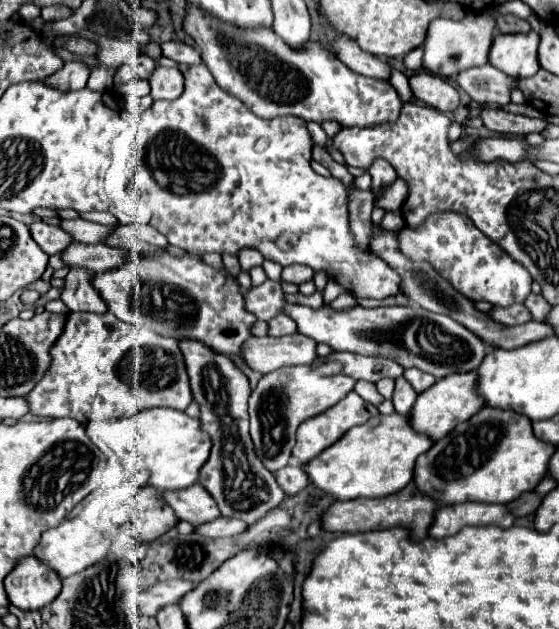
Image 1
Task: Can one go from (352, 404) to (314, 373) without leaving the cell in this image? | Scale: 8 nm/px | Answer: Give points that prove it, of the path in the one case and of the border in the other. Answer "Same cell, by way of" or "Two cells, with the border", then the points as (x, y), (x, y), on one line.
Two cells, with the border (297, 430), (304, 421), (322, 414), (327, 408), (337, 404), (339, 400), (342, 400), (354, 389)

